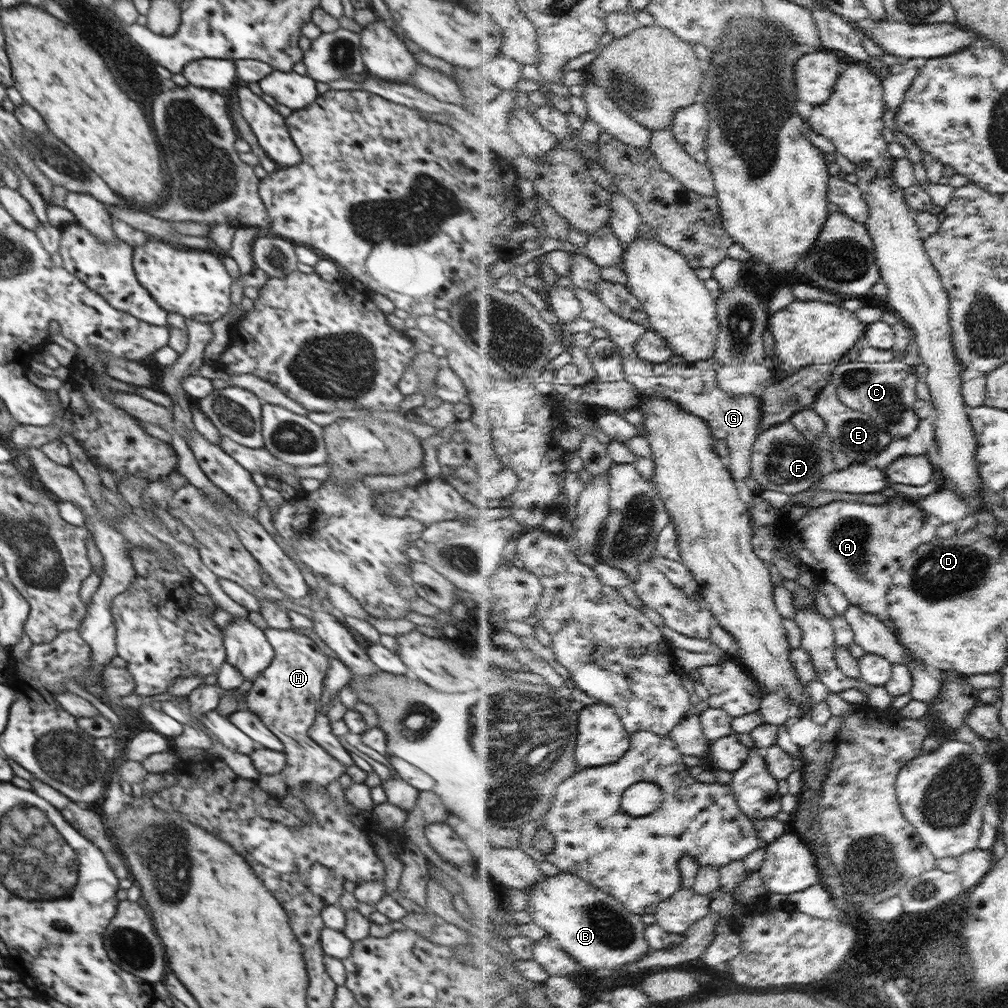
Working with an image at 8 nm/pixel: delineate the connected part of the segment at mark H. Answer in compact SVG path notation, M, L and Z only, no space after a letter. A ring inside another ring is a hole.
M268 628L265 636L275 655L268 668L256 680L245 686L247 694L247 714L256 714L285 745L287 763L280 772L288 794L299 798L298 788L310 788L318 792L340 778L345 766L323 750L309 737L309 728L314 724L315 715L323 694L322 681L330 668L329 656L321 651L313 641L293 629L278 630Z

